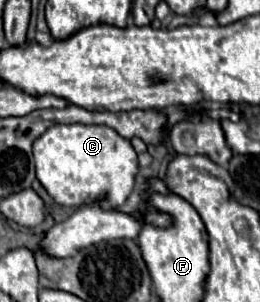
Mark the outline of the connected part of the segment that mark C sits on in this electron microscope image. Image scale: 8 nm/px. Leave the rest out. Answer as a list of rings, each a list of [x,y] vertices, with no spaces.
[[[55,124],[49,128],[37,142],[33,144],[33,154],[37,160],[37,178],[43,184],[43,188],[49,192],[49,196],[61,204],[61,206],[87,206],[87,202],[97,202],[105,210],[119,208],[125,204],[127,196],[131,194],[135,186],[137,176],[137,154],[131,146],[131,142],[123,136],[119,136],[109,126],[85,126],[85,124]]]

